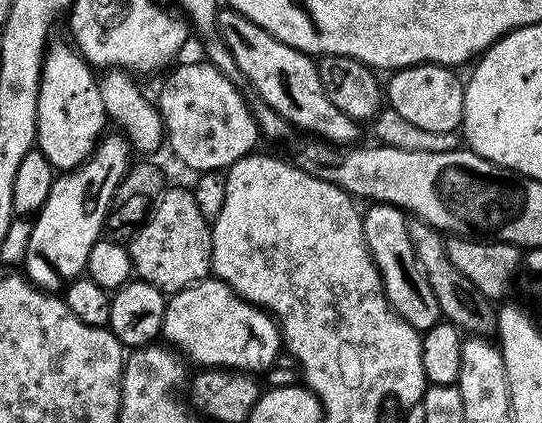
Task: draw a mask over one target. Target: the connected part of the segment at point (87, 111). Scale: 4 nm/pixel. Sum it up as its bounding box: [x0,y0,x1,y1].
[36,40,108,172]

